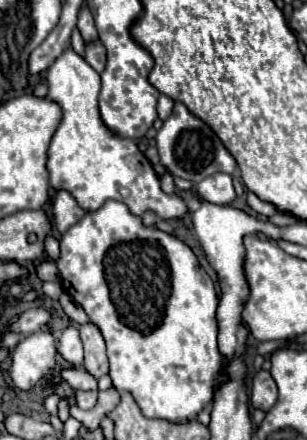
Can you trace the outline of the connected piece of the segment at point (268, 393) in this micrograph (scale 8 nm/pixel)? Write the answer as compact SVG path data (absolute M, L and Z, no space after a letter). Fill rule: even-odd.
M258 371L256 377L252 379L252 389L250 389L250 403L256 409L268 411L278 399L278 389L268 371Z

